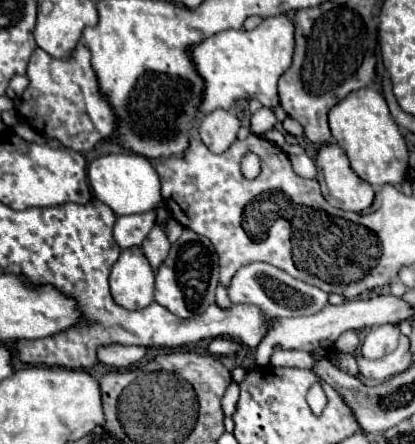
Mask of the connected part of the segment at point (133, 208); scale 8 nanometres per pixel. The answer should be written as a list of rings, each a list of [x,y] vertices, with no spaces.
[[[106,154],[90,162],[88,180],[94,196],[112,208],[116,216],[124,214],[142,214],[156,208],[162,202],[160,196],[160,178],[152,162],[138,154]]]

